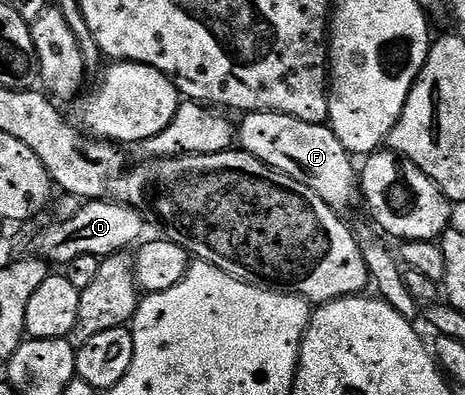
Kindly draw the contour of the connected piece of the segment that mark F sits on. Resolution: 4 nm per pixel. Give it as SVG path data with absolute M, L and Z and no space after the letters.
M245 113L239 121L239 145L263 163L302 181L323 203L334 207L359 201L359 169L328 124L307 123L286 113Z

